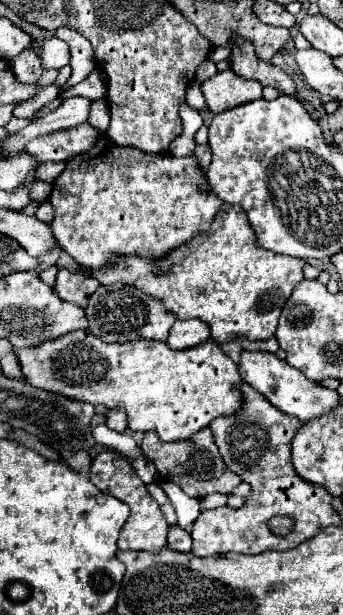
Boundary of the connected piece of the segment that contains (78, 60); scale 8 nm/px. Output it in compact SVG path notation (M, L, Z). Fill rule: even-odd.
M62 27L56 31L56 37L66 41L70 47L70 67L72 67L72 79L68 87L84 81L96 67L92 45L86 37L80 37L78 31L72 31L68 27Z

